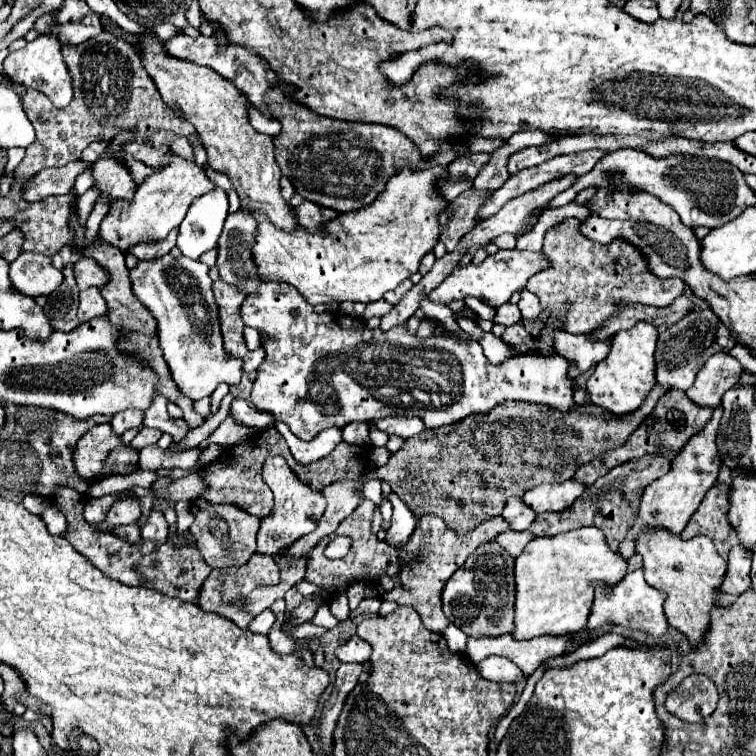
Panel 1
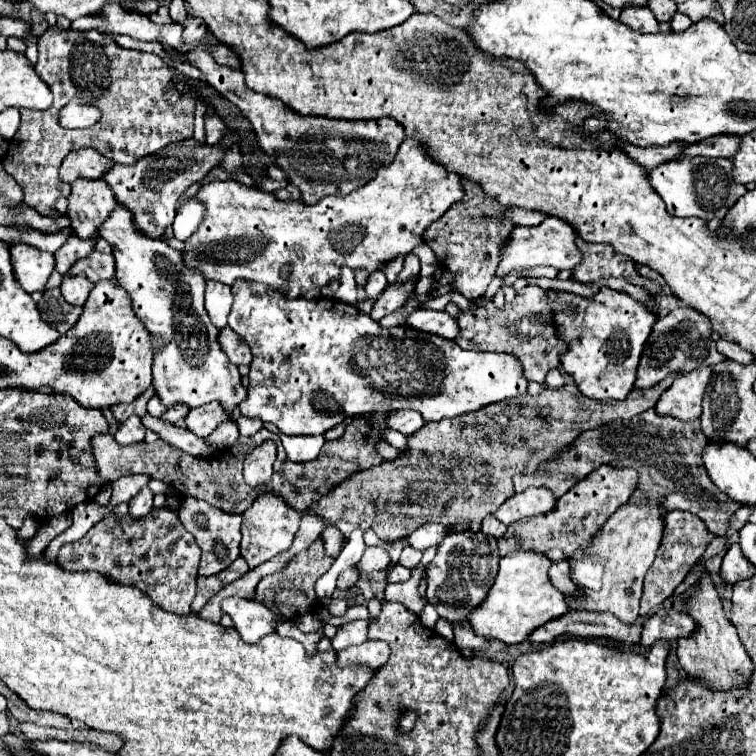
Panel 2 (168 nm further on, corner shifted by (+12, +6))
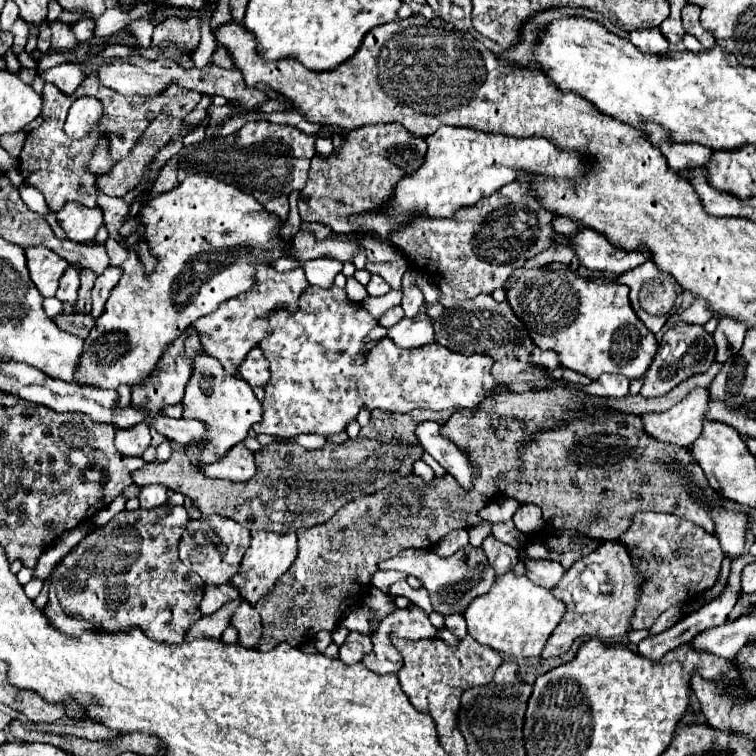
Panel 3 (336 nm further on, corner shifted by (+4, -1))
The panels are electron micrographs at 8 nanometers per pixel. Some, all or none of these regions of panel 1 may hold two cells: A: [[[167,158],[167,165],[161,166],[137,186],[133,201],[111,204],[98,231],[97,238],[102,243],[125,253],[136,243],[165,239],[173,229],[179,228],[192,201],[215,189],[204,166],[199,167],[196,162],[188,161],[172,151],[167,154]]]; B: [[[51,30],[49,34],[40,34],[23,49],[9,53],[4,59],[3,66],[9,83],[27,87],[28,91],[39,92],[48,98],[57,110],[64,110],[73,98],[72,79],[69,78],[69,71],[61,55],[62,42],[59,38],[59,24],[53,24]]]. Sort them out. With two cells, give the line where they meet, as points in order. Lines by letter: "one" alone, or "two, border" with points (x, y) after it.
A: one
B: one

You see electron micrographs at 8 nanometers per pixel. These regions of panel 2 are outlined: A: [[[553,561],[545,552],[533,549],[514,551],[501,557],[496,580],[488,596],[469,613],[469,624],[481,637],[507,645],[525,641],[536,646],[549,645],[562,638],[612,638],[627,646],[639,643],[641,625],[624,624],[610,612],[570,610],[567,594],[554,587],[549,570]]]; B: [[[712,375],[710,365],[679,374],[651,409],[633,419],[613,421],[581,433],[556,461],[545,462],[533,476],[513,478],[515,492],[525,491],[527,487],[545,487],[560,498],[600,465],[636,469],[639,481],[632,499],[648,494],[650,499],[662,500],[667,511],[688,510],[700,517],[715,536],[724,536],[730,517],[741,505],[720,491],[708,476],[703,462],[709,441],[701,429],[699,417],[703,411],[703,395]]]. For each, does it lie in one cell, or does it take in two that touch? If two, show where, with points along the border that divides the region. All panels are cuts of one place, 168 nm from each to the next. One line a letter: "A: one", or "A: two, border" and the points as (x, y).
A: two, border (571, 610), (541, 624), (525, 640)
B: two, border (655, 405), (655, 409), (661, 415), (674, 416), (680, 420), (698, 418)

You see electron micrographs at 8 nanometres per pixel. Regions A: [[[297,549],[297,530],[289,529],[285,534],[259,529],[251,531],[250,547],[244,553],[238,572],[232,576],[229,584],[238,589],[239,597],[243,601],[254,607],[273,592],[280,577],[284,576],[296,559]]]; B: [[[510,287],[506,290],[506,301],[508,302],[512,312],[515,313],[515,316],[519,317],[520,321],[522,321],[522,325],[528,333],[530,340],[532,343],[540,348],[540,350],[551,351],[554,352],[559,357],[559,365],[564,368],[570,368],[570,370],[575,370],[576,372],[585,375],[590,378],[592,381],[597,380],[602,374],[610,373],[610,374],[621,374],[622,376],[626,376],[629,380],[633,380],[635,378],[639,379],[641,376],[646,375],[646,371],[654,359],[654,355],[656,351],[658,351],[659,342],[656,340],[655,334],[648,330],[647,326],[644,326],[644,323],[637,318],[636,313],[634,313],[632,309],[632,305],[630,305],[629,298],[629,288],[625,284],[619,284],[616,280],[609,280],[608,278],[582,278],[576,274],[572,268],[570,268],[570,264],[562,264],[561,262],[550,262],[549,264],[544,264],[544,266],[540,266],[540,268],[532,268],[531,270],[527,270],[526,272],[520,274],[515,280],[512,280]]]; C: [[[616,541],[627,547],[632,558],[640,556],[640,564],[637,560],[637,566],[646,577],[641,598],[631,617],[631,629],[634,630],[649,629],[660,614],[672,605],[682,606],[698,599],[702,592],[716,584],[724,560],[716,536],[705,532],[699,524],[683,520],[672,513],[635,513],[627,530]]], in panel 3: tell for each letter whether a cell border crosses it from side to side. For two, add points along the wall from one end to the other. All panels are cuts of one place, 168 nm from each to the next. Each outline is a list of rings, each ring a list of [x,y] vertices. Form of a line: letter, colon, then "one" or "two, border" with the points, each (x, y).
A: one
B: one
C: one

